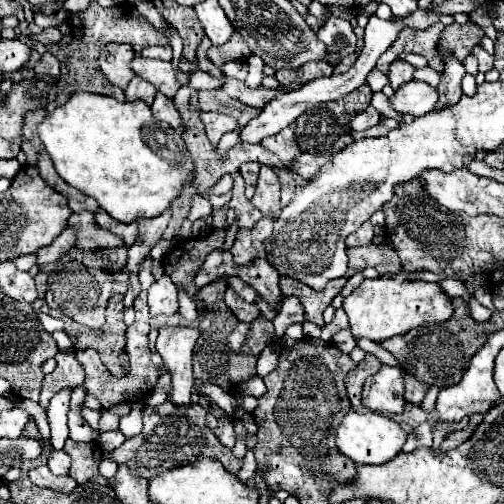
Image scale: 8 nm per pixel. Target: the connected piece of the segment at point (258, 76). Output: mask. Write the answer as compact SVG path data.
M250 56L248 58L248 78L246 78L246 87L247 89L254 89L262 84L262 79L264 78L263 68L265 64L258 58L258 56Z

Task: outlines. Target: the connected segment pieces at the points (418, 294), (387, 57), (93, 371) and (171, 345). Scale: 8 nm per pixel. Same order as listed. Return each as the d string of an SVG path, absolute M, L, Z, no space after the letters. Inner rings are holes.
M404 272L382 274L374 280L364 280L346 300L344 312L350 318L350 330L358 338L368 338L372 342L388 340L396 334L408 332L424 324L440 324L452 316L452 300L440 288L440 284L410 280Z
M436 22L434 26L430 26L430 30L410 30L410 28L402 30L402 34L398 34L394 46L388 48L378 58L376 68L382 70L384 74L388 74L390 62L394 62L400 52L414 52L414 54L424 54L428 58L428 64L434 70L442 72L442 60L440 60L438 50L436 50L436 42L438 42L438 36L442 30L444 30L442 22Z
M150 258L142 264L140 268L140 284L142 284L142 292L136 296L134 300L134 310L136 310L136 322L126 330L126 354L128 354L128 360L130 360L130 372L124 376L124 378L114 378L113 375L106 370L105 366L99 357L99 354L94 349L78 350L75 352L75 357L78 358L78 362L82 364L85 372L84 380L84 392L86 394L92 394L100 400L102 408L110 408L114 404L120 404L120 402L138 402L142 398L146 398L156 382L158 382L158 370L154 368L154 364L150 362L150 348L148 348L148 334L150 334L150 314L148 314L148 302L146 302L146 292L148 288L154 284L154 276L150 274Z
M160 328L156 352L162 356L172 376L168 396L174 406L188 406L192 402L192 348L196 340L196 328Z

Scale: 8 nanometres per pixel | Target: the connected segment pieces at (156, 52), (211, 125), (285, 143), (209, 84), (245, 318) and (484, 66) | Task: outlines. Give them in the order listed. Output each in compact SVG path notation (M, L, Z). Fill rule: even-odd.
M150 46L150 48L144 48L140 54L146 56L146 58L172 60L172 48L170 48L170 46Z
M200 112L200 120L204 124L206 136L210 138L210 142L216 146L222 138L222 134L232 132L238 128L238 122L234 122L234 118L220 114L220 112Z
M286 128L286 130L282 130L276 136L264 138L262 140L262 146L266 146L266 150L274 152L282 160L282 164L286 164L286 166L290 166L292 160L296 160L298 154L300 154L300 148L296 144L296 138L294 138L292 128Z
M196 70L194 74L190 74L190 82L188 82L188 86L194 90L216 90L216 88L222 88L222 84L224 84L222 78L216 80L202 70Z
M232 288L226 290L224 302L226 302L226 306L230 308L230 312L236 314L236 318L238 318L240 322L252 322L252 320L256 320L256 318L260 316L258 306L256 306L256 304L248 304L248 302L244 302Z
M474 46L474 48L472 48L472 54L478 58L478 70L480 70L480 72L492 70L492 66L494 66L494 56L490 56L482 46Z

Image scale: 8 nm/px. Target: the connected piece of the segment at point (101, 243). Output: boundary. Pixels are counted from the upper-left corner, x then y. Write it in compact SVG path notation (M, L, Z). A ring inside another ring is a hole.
M80 212L80 214L74 214L68 222L68 228L70 226L78 226L78 244L74 244L76 248L82 248L82 250L96 250L96 248L116 248L116 246L122 246L122 238L106 232L106 230L100 230L96 224L94 224L94 214L92 212Z

